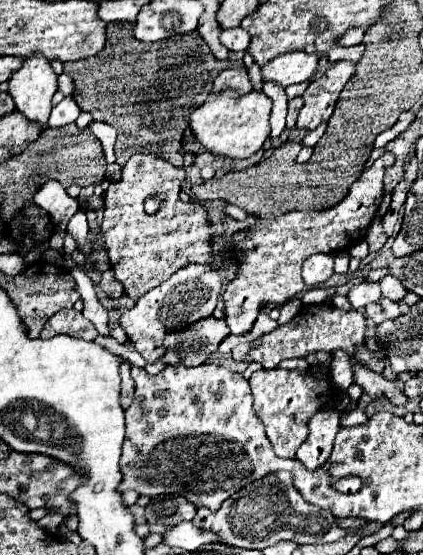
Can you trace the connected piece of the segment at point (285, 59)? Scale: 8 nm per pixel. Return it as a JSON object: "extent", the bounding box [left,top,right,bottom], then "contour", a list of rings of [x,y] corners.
{"extent":[262,52,320,88],"contour":[[[306,52],[282,54],[274,58],[274,62],[262,66],[262,78],[278,82],[284,88],[290,84],[308,82],[316,74],[318,62],[320,62],[318,54],[306,54]]]}

